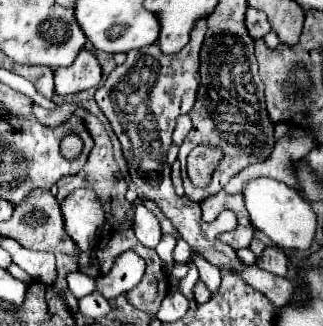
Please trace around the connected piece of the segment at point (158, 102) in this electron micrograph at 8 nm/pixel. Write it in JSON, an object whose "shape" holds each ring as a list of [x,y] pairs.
{"shape":[[[200,20],[200,24],[196,24],[196,28],[192,30],[192,36],[186,48],[182,48],[174,56],[164,56],[158,48],[154,48],[154,44],[144,46],[140,50],[130,50],[126,54],[128,56],[126,62],[122,66],[116,66],[112,74],[106,78],[106,82],[96,90],[96,96],[94,96],[96,104],[100,106],[104,116],[110,120],[112,130],[122,144],[130,180],[138,186],[138,192],[142,196],[146,196],[160,208],[160,212],[172,222],[172,226],[192,246],[194,252],[200,252],[218,268],[228,268],[230,272],[242,274],[242,278],[250,286],[264,292],[268,300],[278,308],[304,302],[306,294],[298,284],[280,276],[272,276],[270,272],[256,268],[256,264],[244,266],[240,260],[236,260],[236,254],[228,244],[220,244],[220,240],[216,240],[216,234],[236,226],[236,216],[232,212],[222,212],[216,224],[204,226],[200,218],[200,206],[188,198],[176,196],[174,192],[174,186],[170,180],[170,164],[166,162],[166,152],[172,144],[172,130],[174,130],[176,118],[180,114],[188,114],[196,102],[196,92],[200,86],[200,70],[198,70],[200,46],[202,46],[204,34],[206,34],[206,20]]]}

